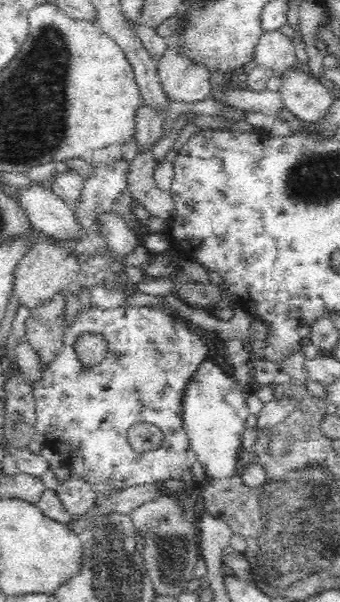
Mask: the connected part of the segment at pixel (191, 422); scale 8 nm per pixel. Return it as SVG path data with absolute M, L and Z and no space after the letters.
M207 359L203 366L195 375L195 379L188 385L187 397L185 398L185 429L195 452L196 459L205 468L208 480L231 480L237 475L241 467L243 453L246 452L243 445L243 433L245 433L245 423L249 417L249 407L246 402L250 391L245 385L239 383L231 376L227 376L215 359Z

